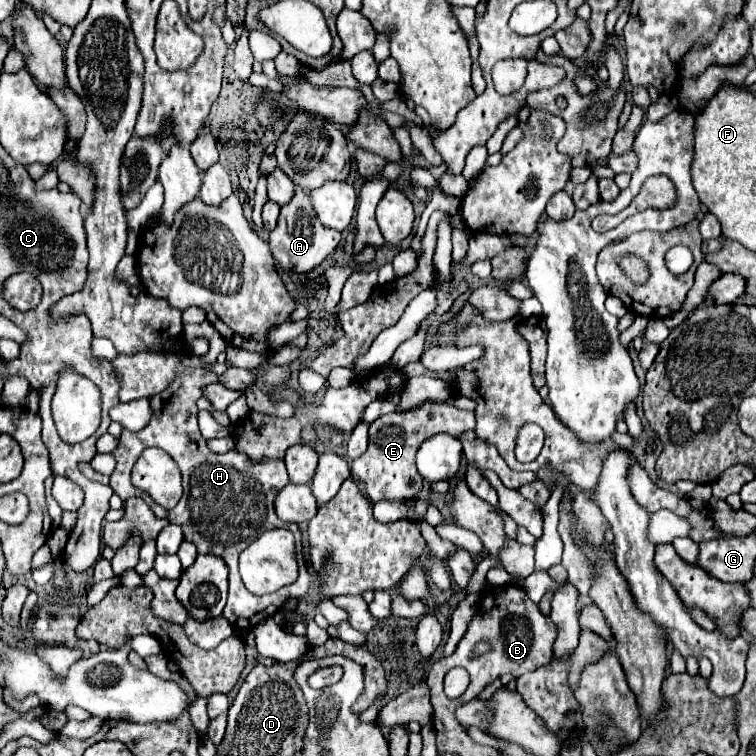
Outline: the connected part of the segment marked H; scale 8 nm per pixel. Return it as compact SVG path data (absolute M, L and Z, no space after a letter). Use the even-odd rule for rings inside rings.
M186 368L184 372L180 372L174 378L170 392L164 392L164 396L162 394L152 396L150 398L150 406L152 406L150 422L138 432L130 432L124 428L120 434L120 446L114 450L114 458L118 464L110 476L110 486L122 500L138 496L150 506L150 510L158 518L168 516L168 520L172 524L182 526L184 540L196 544L198 554L214 554L226 562L226 566L230 570L230 592L228 592L228 604L226 604L222 616L234 628L250 630L260 620L274 616L288 598L302 598L308 592L310 584L314 582L314 576L310 572L298 574L298 580L294 584L284 586L278 592L272 592L268 596L254 596L242 584L242 578L238 574L238 556L252 540L256 540L260 534L264 534L264 530L278 528L278 516L274 512L274 498L276 498L278 488L286 486L290 480L288 480L286 466L282 460L258 460L256 462L256 460L250 460L246 454L238 454L234 450L226 452L226 454L210 452L208 442L202 438L202 434L198 430L196 402L202 396L202 388L206 384L216 384L216 380L218 380L218 376L214 372L210 372L208 368ZM150 446L158 446L158 448L166 450L182 472L184 494L182 494L178 506L172 510L160 508L154 500L150 500L150 496L146 492L138 490L130 482L130 472L132 472L132 466L134 466L138 454L142 454Z

